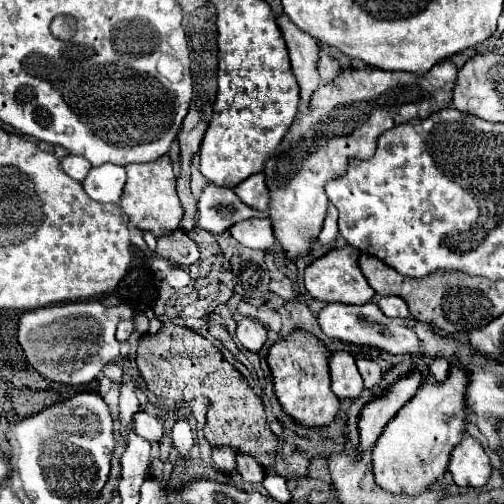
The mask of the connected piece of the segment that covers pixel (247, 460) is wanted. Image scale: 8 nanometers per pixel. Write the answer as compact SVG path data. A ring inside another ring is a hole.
M237 454L237 474L251 484L261 484L265 478L265 470L249 454Z

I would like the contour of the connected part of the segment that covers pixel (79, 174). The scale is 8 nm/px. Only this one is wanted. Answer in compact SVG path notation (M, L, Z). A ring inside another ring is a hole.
M73 154L65 156L65 158L61 160L61 166L63 166L63 170L65 170L73 180L77 180L77 182L83 182L83 178L87 176L87 172L89 172L89 168L91 168L91 164L89 164L83 156L73 156Z

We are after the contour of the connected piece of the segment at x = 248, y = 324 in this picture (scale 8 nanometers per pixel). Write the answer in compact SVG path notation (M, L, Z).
M243 318L237 324L237 340L251 352L259 352L267 340L267 328L251 318Z

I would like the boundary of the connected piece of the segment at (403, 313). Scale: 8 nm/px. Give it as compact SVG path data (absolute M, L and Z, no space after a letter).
M383 296L383 298L379 298L377 306L389 318L409 318L411 316L405 300L399 296Z

